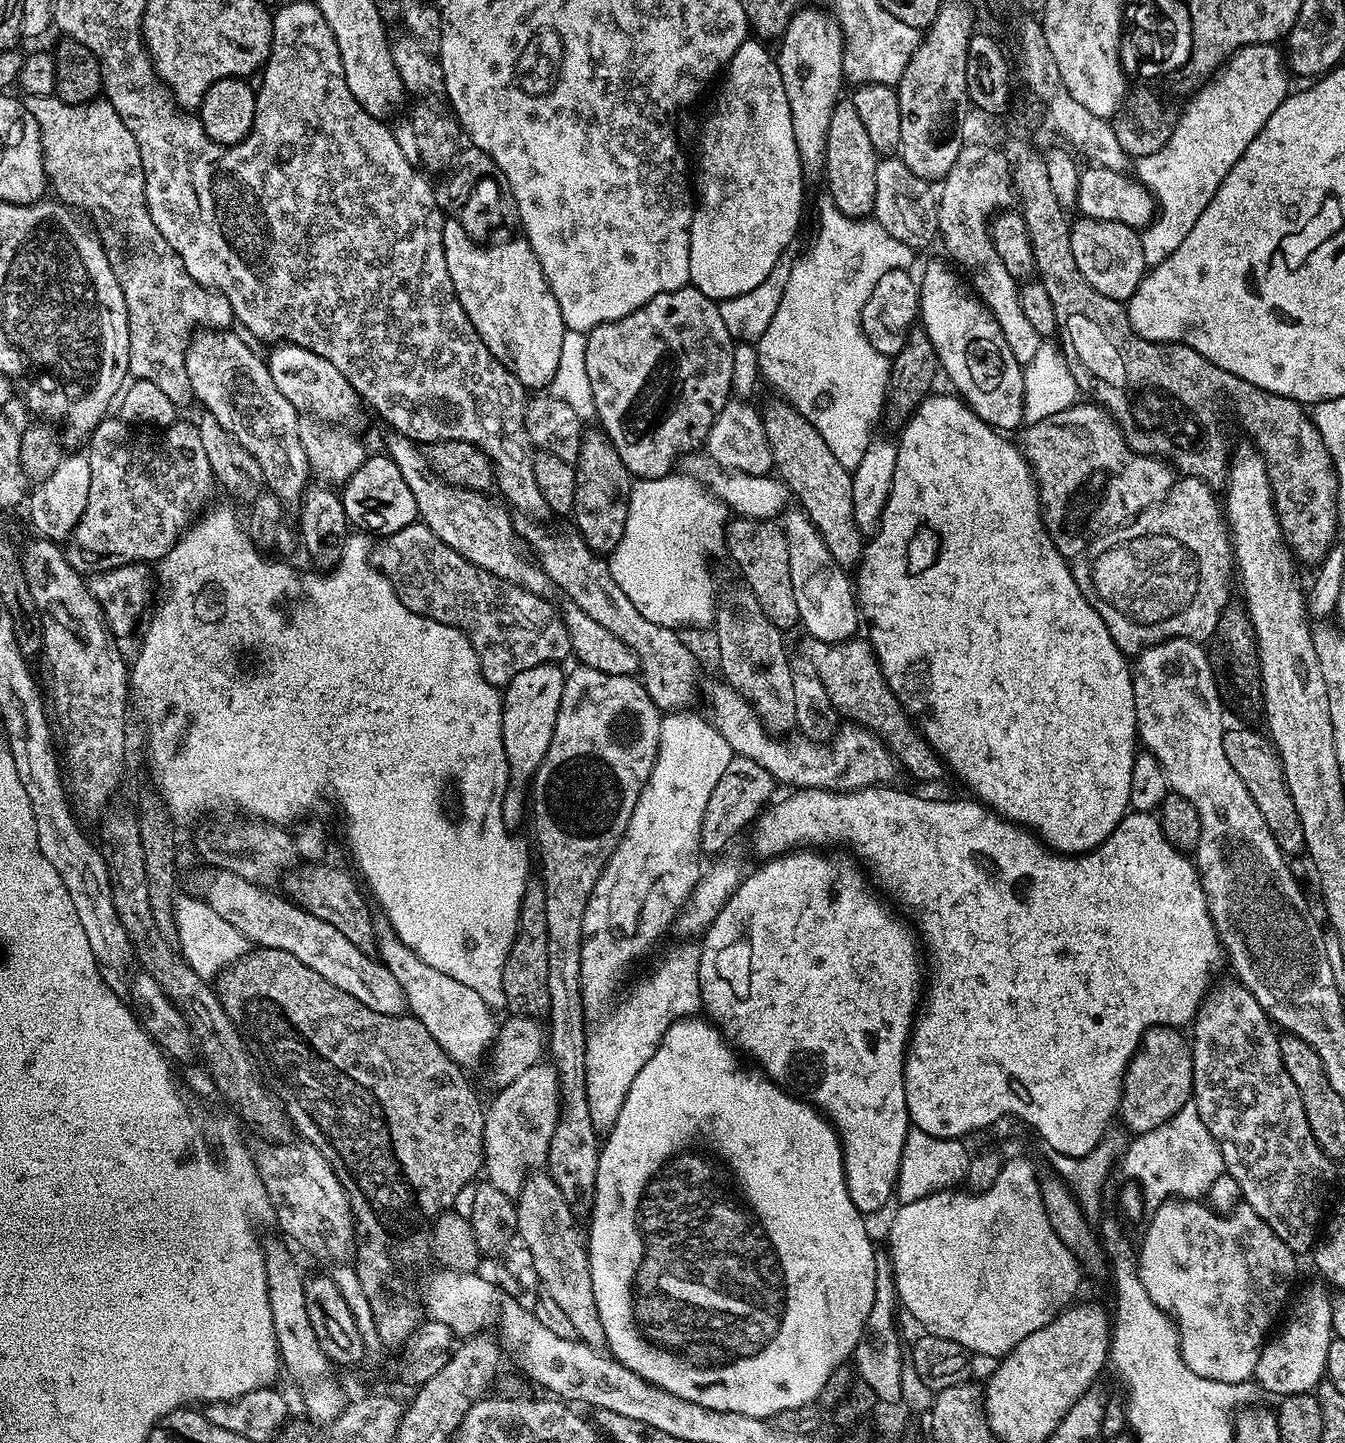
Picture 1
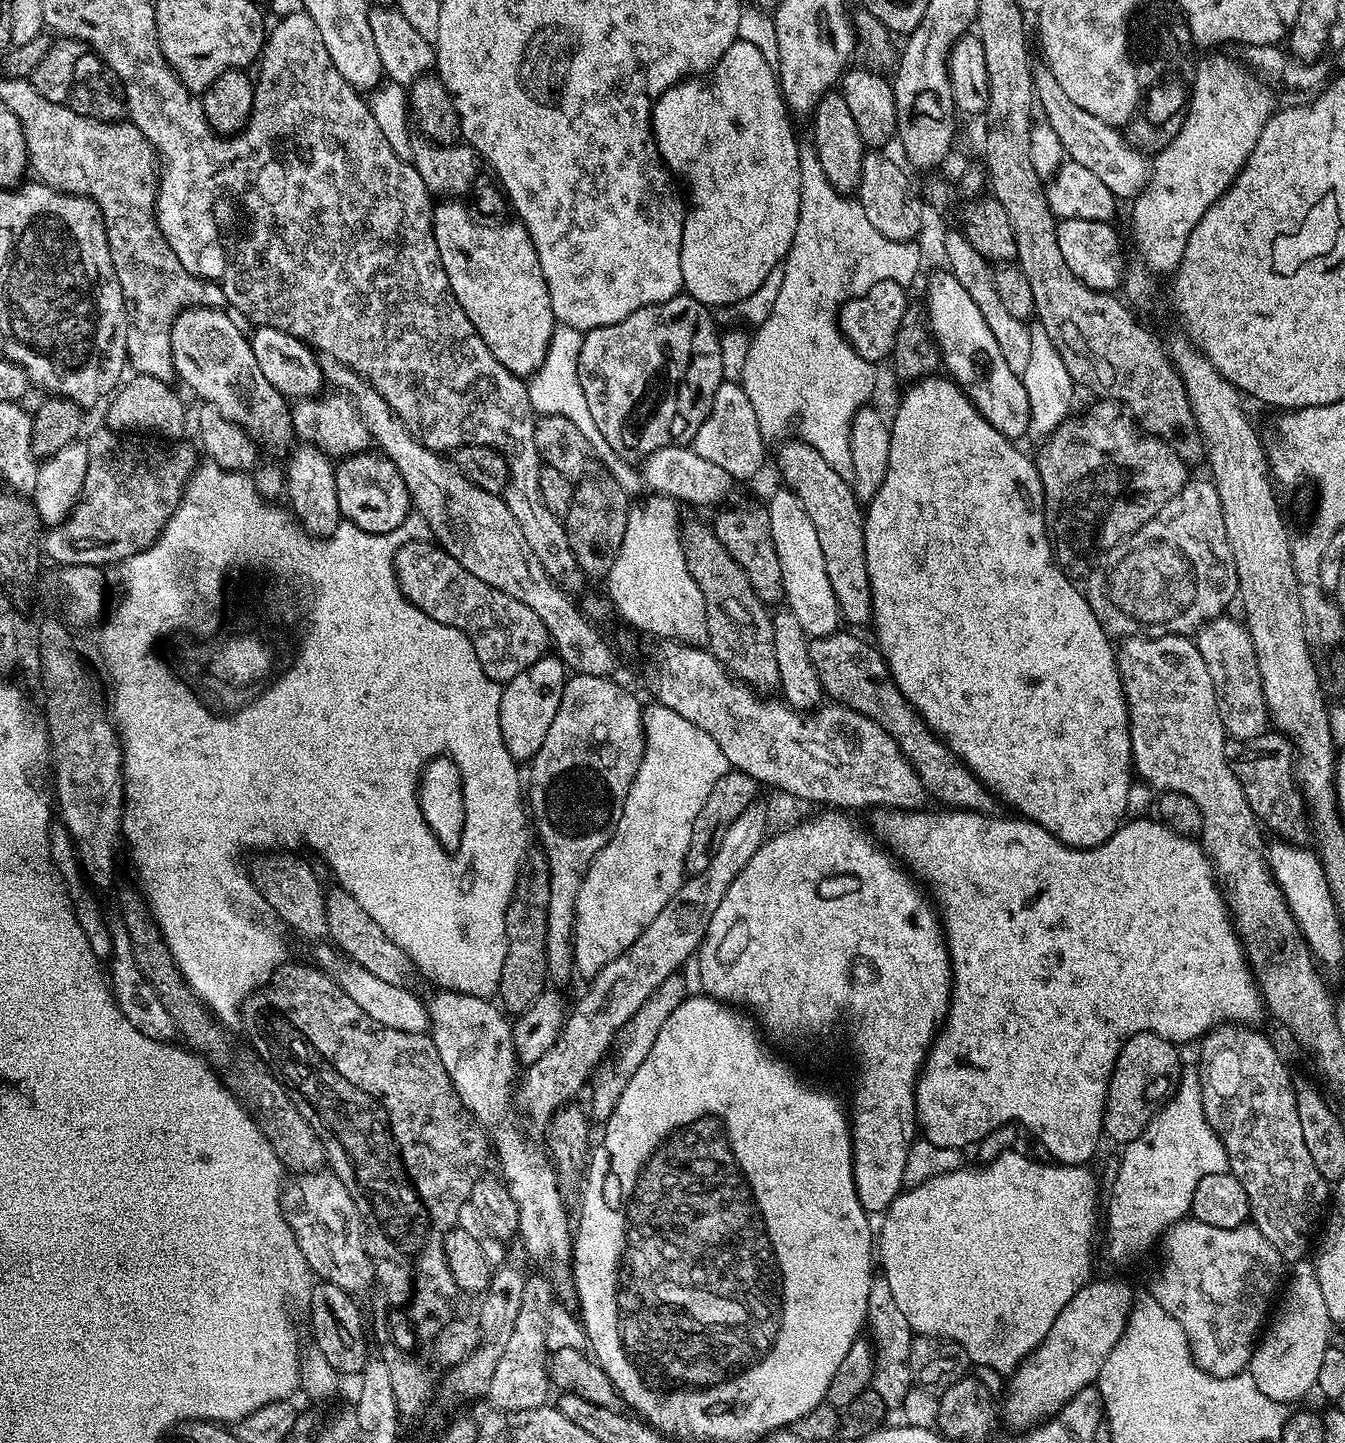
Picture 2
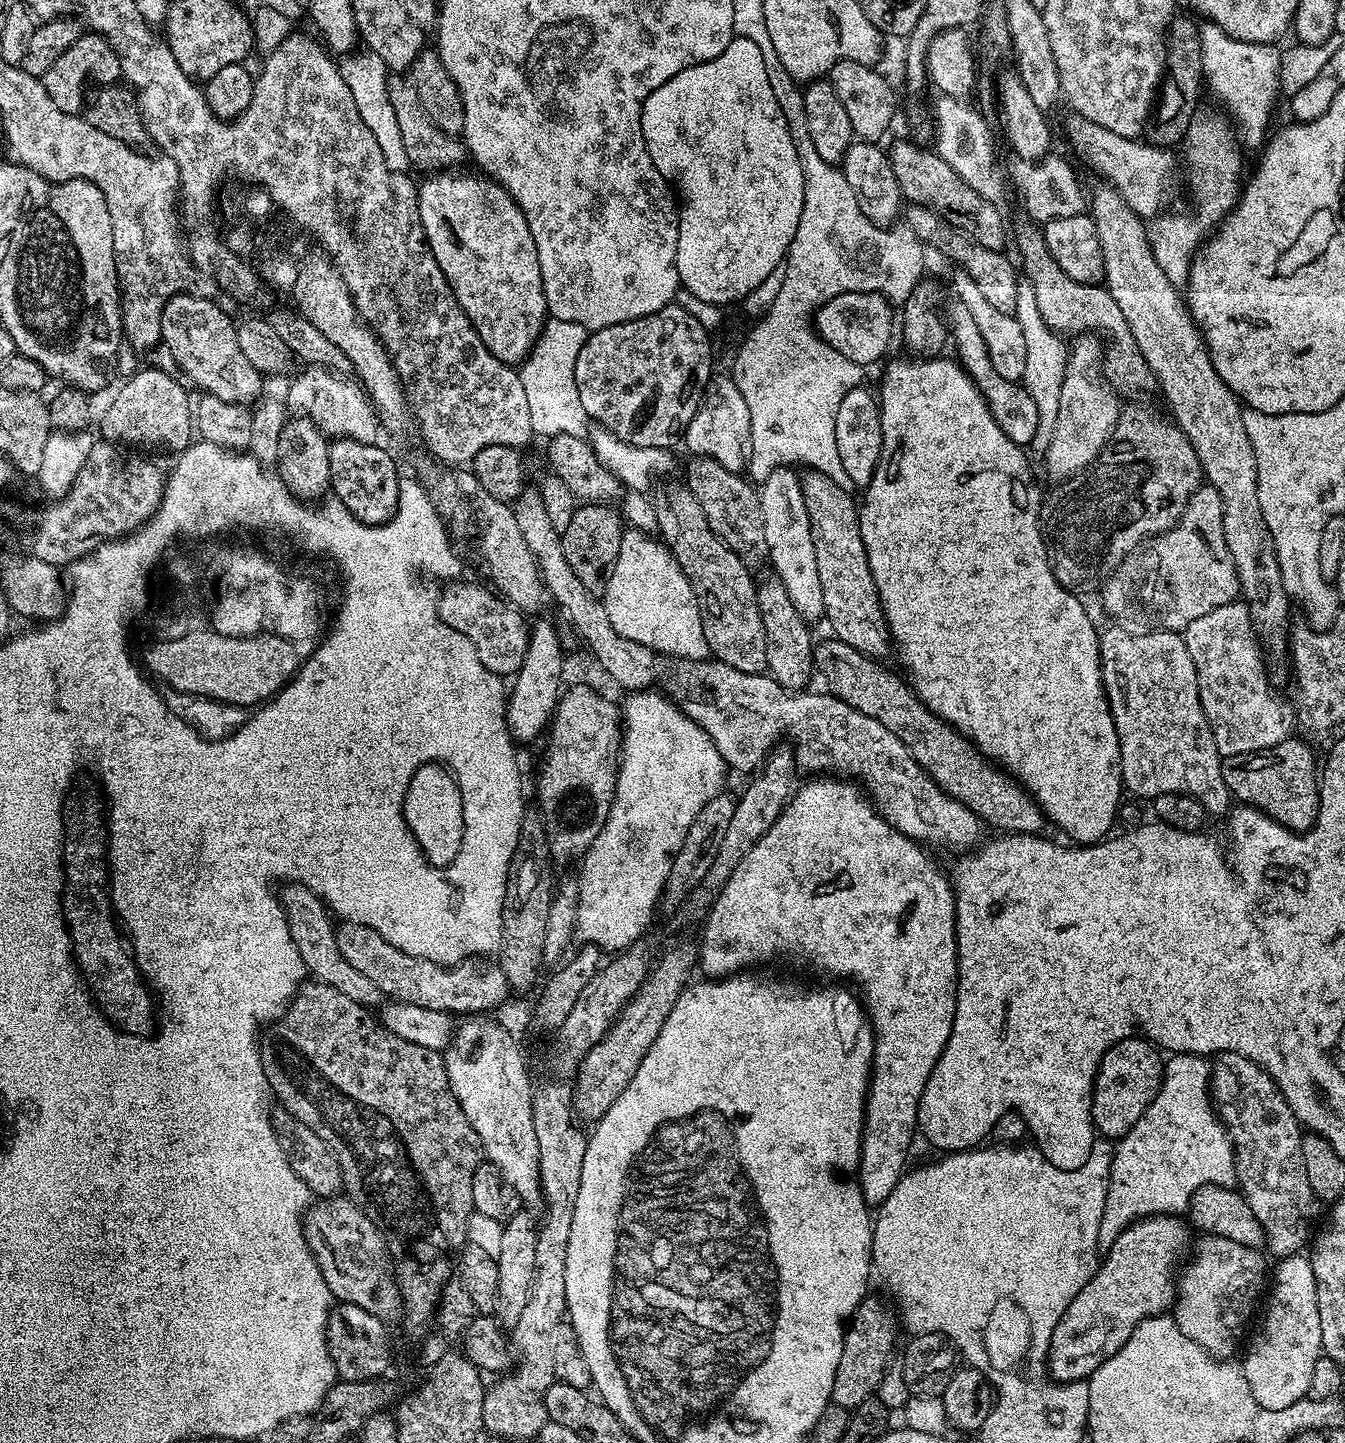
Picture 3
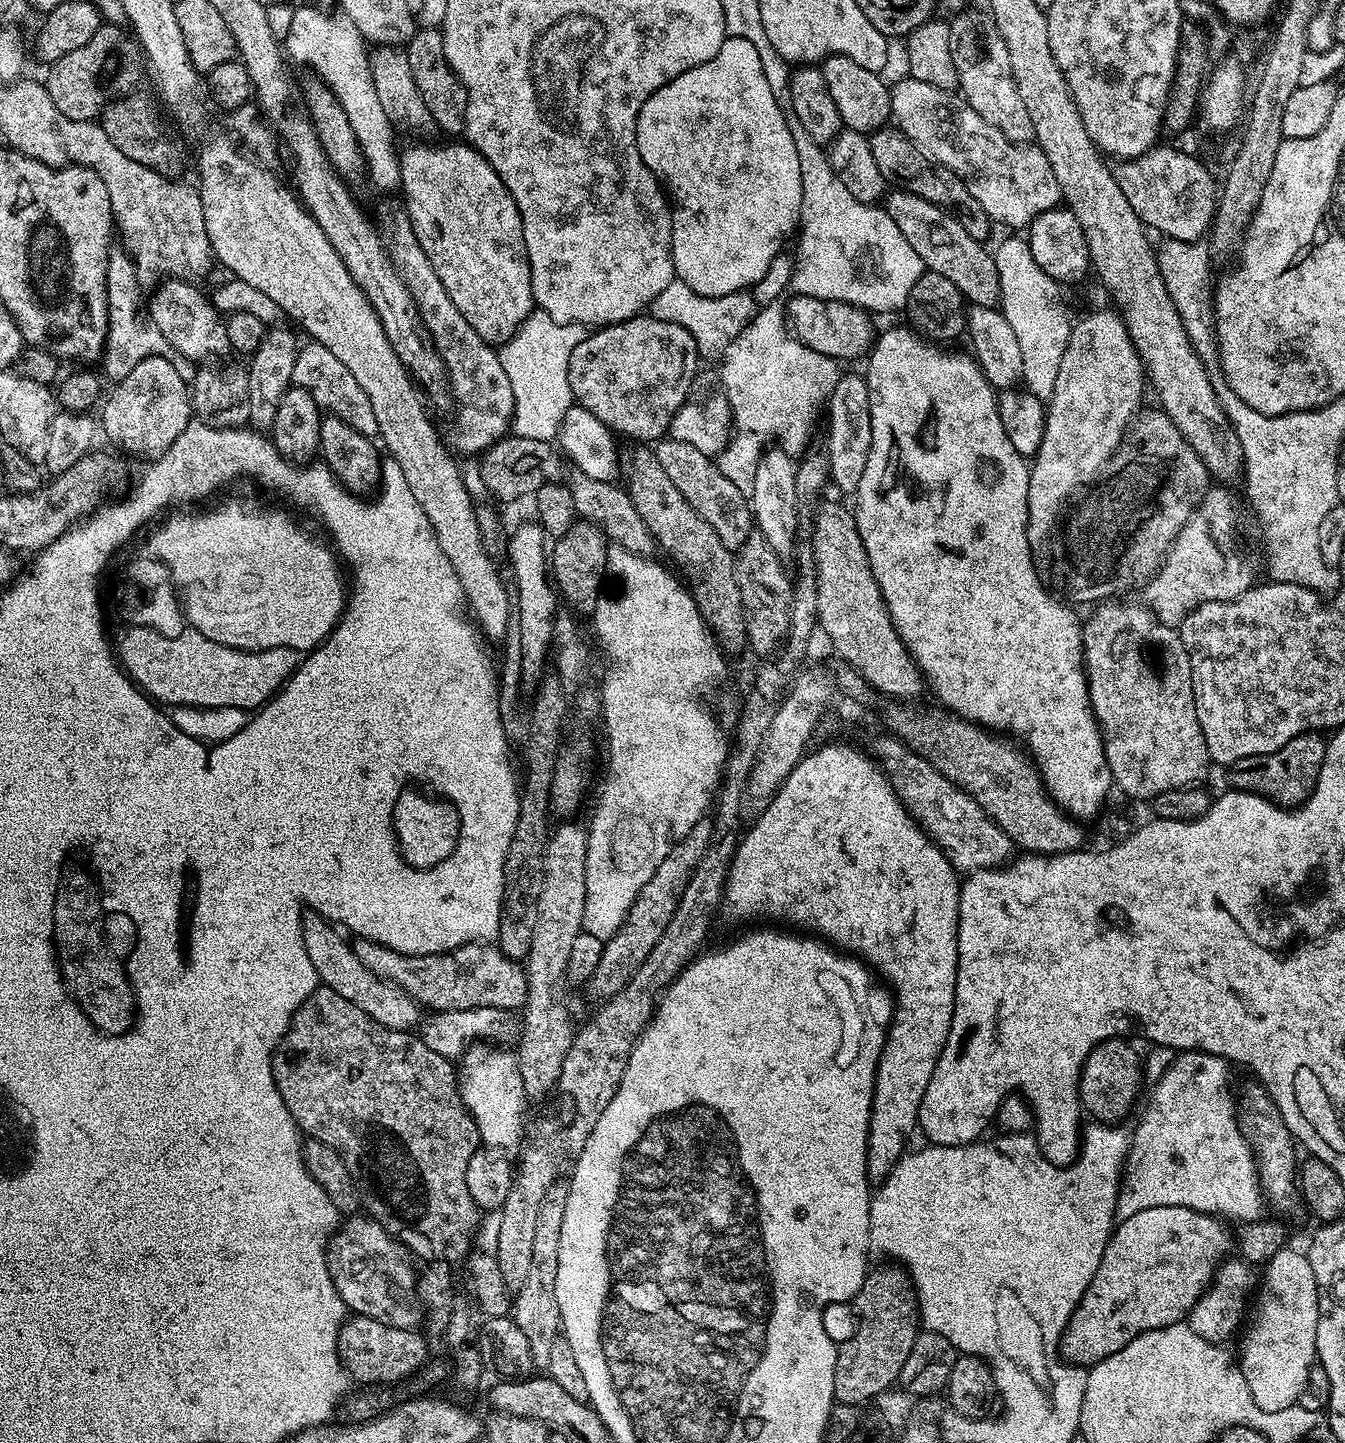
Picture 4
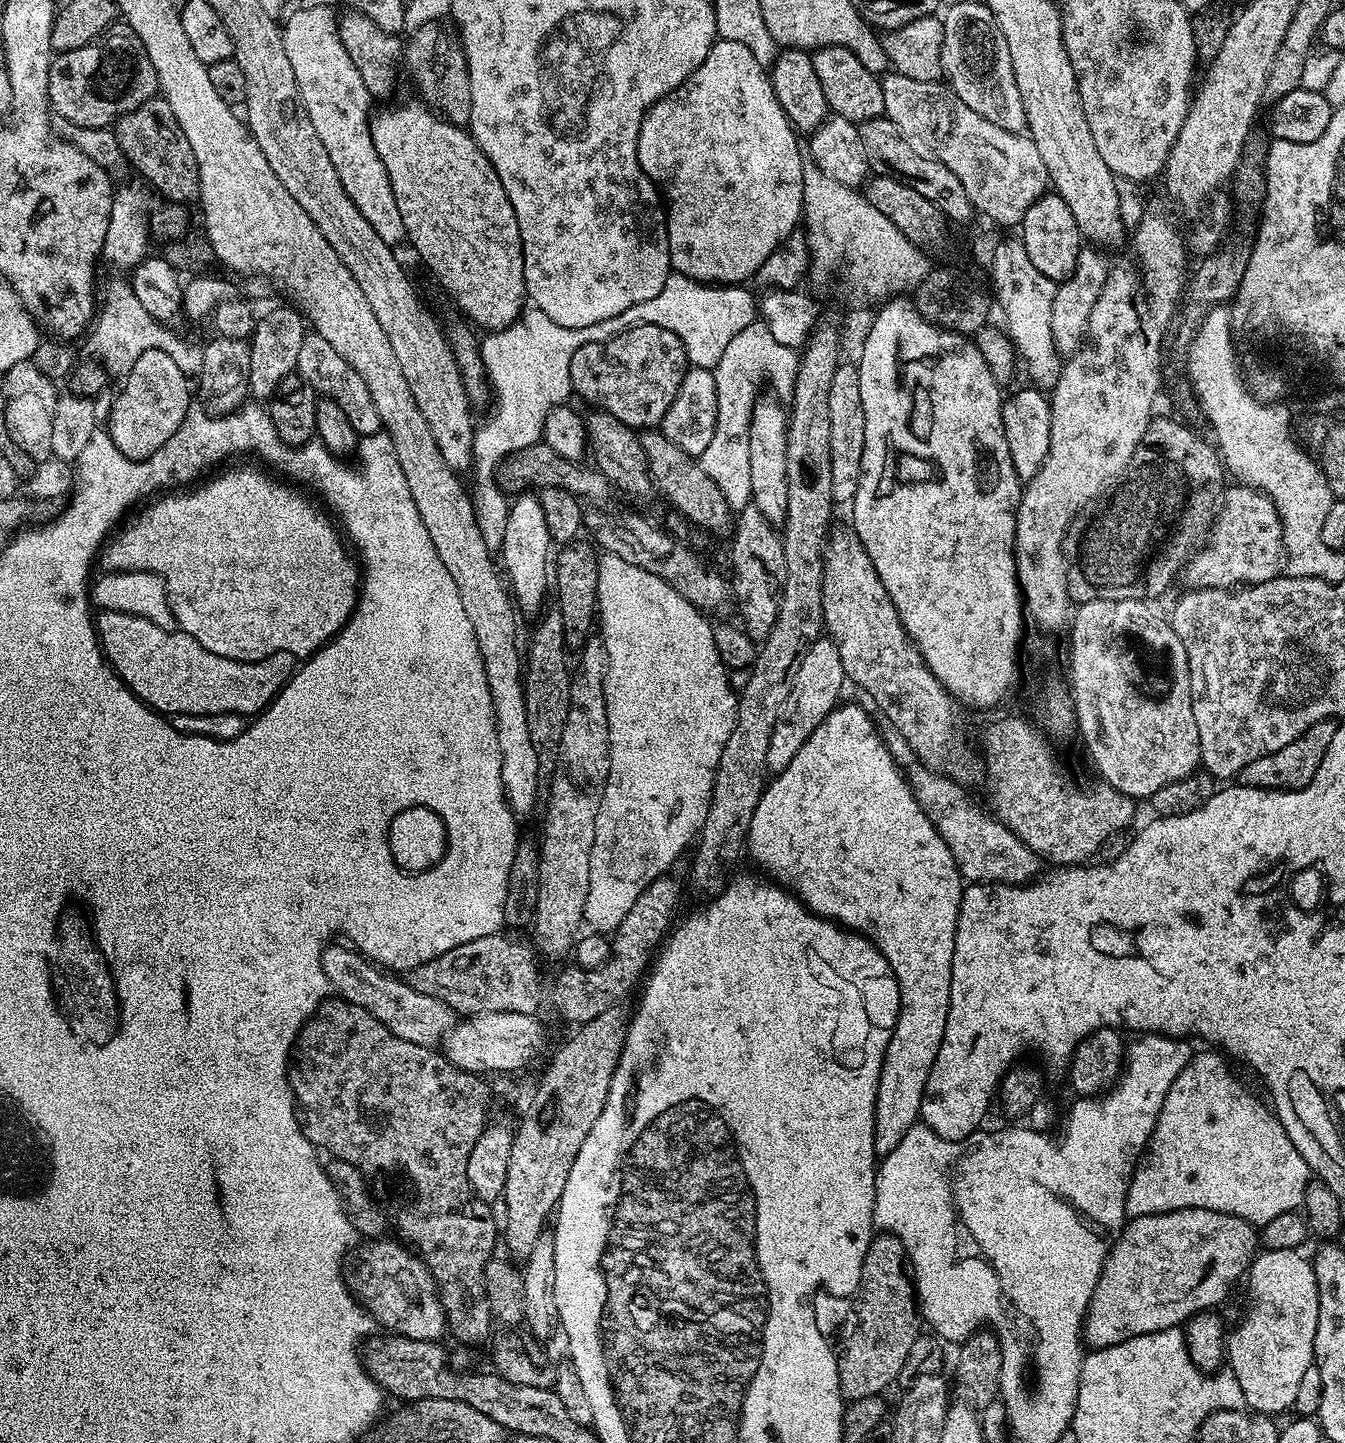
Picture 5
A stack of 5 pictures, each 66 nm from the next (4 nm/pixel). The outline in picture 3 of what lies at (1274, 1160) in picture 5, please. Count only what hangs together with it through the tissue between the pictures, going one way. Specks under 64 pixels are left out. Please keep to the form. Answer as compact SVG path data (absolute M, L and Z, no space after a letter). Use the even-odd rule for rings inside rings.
M1177 1051L1176 1056L1168 1056L1164 1065L1164 1080L1160 1084L1160 1089L1156 1097L1144 1107L1142 1118L1134 1122L1134 1126L1119 1140L1115 1141L1114 1151L1112 1153L1112 1165L1110 1166L1110 1178L1108 1179L1108 1189L1106 1190L1106 1210L1102 1210L1102 1222L1098 1228L1098 1242L1101 1249L1107 1250L1114 1246L1116 1239L1138 1220L1144 1220L1148 1216L1175 1216L1184 1214L1188 1211L1188 1204L1191 1202L1191 1196L1200 1186L1213 1184L1214 1186L1231 1188L1237 1183L1235 1150L1232 1146L1231 1138L1224 1128L1223 1122L1217 1115L1213 1105L1213 1098L1210 1095L1210 1085L1212 1083L1212 1069L1209 1061L1203 1056L1195 1056L1193 1052Z

